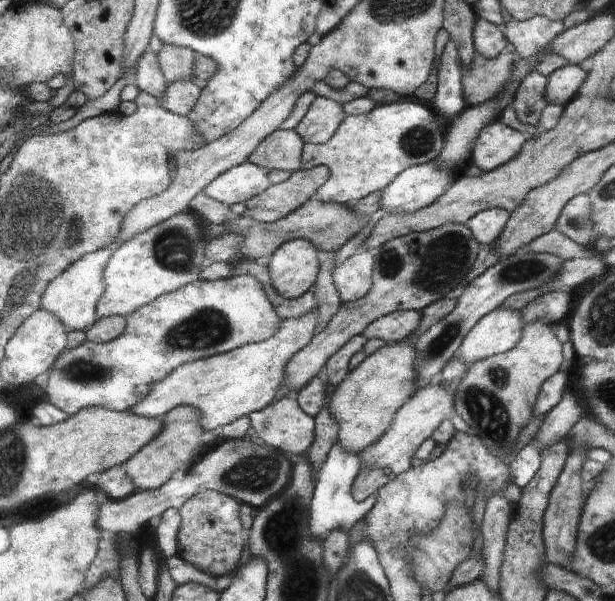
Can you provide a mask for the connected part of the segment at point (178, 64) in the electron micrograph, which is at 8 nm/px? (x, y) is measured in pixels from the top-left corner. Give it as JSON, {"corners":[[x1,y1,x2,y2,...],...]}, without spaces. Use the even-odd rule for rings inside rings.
{"corners":[[163,43,161,50,156,54,162,74,168,83,179,78,191,78,194,74,196,53,191,48]]}

